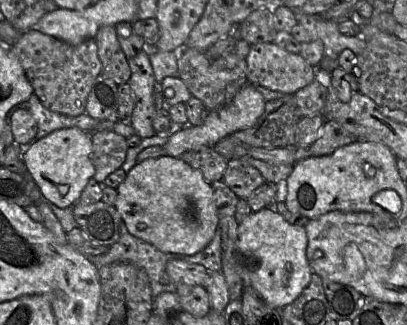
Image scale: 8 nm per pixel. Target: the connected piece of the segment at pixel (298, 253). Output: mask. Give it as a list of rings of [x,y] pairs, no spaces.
[[[274,206],[252,212],[238,224],[235,247],[244,286],[250,285],[267,304],[276,309],[292,303],[310,283],[313,273],[306,256],[307,244],[305,227],[287,222]]]

